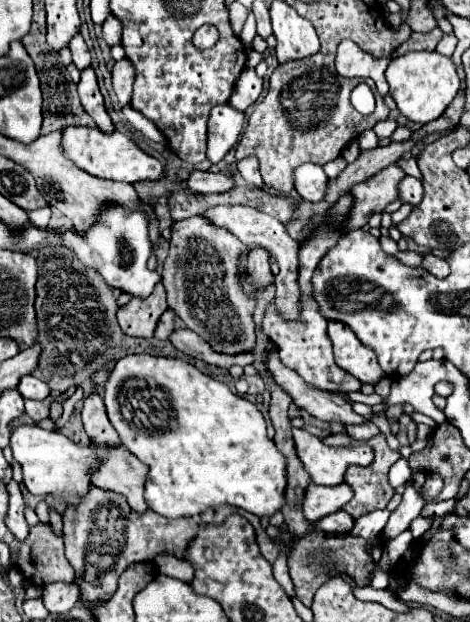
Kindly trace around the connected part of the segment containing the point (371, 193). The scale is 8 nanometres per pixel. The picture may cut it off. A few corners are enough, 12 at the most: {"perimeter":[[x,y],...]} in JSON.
{"perimeter":[[397,165],[351,189],[347,231],[367,225],[397,199],[405,173]]}

